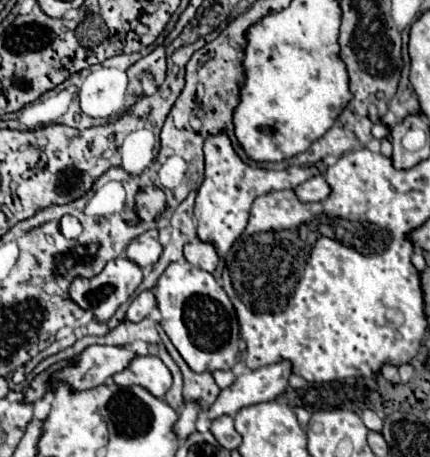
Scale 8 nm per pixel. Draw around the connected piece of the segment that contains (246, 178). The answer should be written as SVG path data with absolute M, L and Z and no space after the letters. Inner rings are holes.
M215 133L215 137L207 137L203 151L205 151L205 179L195 199L195 217L199 221L197 235L201 241L211 243L219 255L225 255L229 247L235 243L235 239L245 231L249 209L257 197L277 189L295 189L299 183L319 173L315 167L303 169L297 165L291 165L287 169L253 167L237 155L227 133Z

